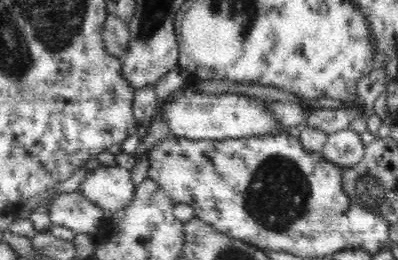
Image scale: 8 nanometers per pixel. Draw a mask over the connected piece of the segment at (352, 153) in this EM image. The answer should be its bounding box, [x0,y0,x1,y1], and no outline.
[322,128,364,170]

